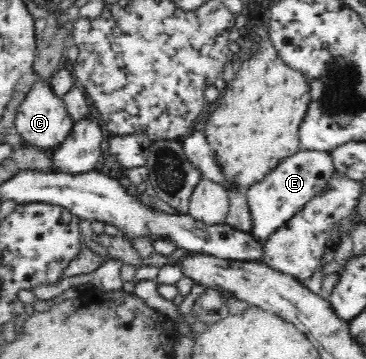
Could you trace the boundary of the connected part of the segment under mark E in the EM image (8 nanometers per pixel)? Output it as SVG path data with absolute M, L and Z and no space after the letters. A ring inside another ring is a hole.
M301 150L286 158L265 179L245 190L245 201L248 203L251 215L251 228L247 234L251 235L255 242L263 244L323 188L324 181L334 169L328 152Z

